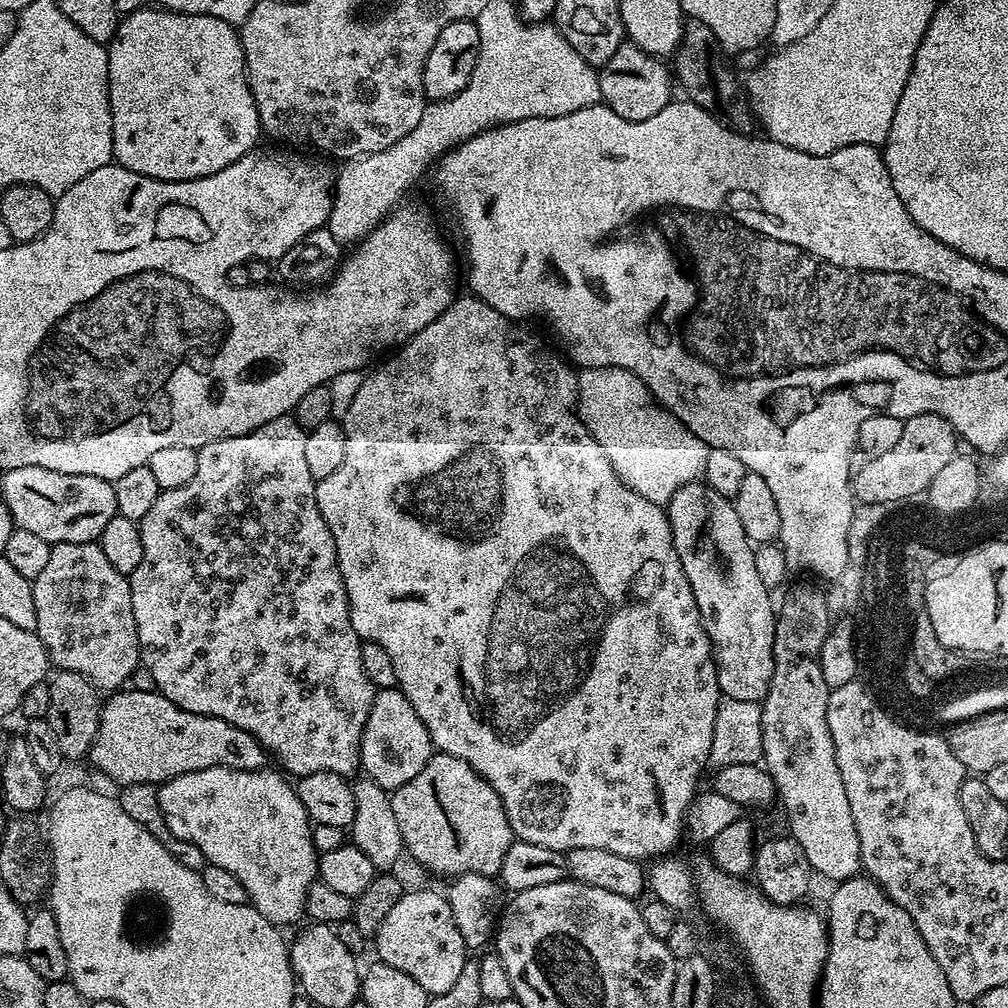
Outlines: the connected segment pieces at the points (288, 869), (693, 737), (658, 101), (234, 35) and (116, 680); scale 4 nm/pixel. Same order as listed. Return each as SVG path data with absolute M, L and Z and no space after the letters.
M211 768L191 772L165 780L159 785L158 795L164 815L184 823L187 839L200 847L205 861L222 866L222 870L230 870L230 874L246 886L248 903L258 910L258 914L274 925L285 926L305 915L306 894L318 880L318 853L312 841L314 825L308 819L306 806L302 806L295 787L279 771L268 771Z
M468 294L463 298L453 300L445 312L442 313L430 326L418 330L407 344L403 345L377 372L369 371L364 377L362 386L354 402L350 402L350 410L342 417L344 433L346 434L346 459L342 466L330 474L330 478L322 478L316 482L316 497L318 510L322 510L322 518L326 518L326 526L334 534L334 546L338 554L338 570L342 574L342 582L346 586L348 595L348 609L350 622L358 633L361 641L377 643L390 654L390 661L394 664L396 683L400 691L410 698L410 706L422 718L422 726L432 739L432 746L436 752L445 752L454 758L462 758L476 773L502 798L506 818L512 827L512 835L517 840L534 842L534 846L546 846L550 850L558 850L567 854L570 850L610 850L622 858L651 862L663 858L673 851L672 848L679 842L685 831L684 812L690 806L693 796L698 791L696 783L700 780L700 771L708 768L708 755L714 735L715 715L718 714L722 701L722 693L716 677L716 661L712 654L712 643L704 629L704 623L698 610L698 602L694 602L694 590L682 570L682 562L678 558L678 550L674 550L674 538L670 530L668 513L661 505L646 502L642 494L630 490L618 478L610 458L606 458L606 450L598 446L598 442L586 430L580 420L576 389L578 376L563 359L559 360L534 333L523 328L523 323L511 320L506 314L498 314L485 300L477 300Z
M625 42L614 50L614 58L606 62L599 69L600 73L600 99L618 118L626 118L630 122L642 122L646 118L654 118L658 110L662 110L673 99L672 84L674 88L674 76L663 59L659 56L652 56L646 50L642 50L636 44Z
M159 6L135 8L121 19L114 38L109 40L108 49L108 101L112 111L112 154L115 163L123 168L134 170L155 180L197 180L218 170L226 170L238 158L257 147L256 139L261 139L260 115L254 102L254 94L248 85L248 75L244 65L244 51L240 33L233 25L222 22L213 16L191 16L189 12L170 12Z
M66 542L65 544L54 544L50 550L50 559L46 561L46 567L43 568L42 574L32 581L34 590L34 610L38 613L38 622L36 623L35 634L44 644L44 649L48 652L48 659L61 672L73 672L82 674L91 684L101 693L111 694L117 690L123 689L129 683L134 674L134 670L141 667L140 663L140 643L138 642L138 630L134 622L134 606L130 602L130 586L128 577L123 576L114 566L110 566L106 554L102 554L99 543L93 542Z

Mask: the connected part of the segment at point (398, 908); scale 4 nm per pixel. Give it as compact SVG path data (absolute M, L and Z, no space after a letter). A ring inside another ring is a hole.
M405 891L398 902L394 902L394 910L382 918L382 926L378 926L374 937L379 963L394 966L394 970L402 970L402 974L410 974L422 990L426 990L429 997L446 994L454 982L458 982L458 974L462 974L462 966L466 959L466 949L462 934L458 934L458 926L454 922L454 914L448 905L447 895L436 892Z

